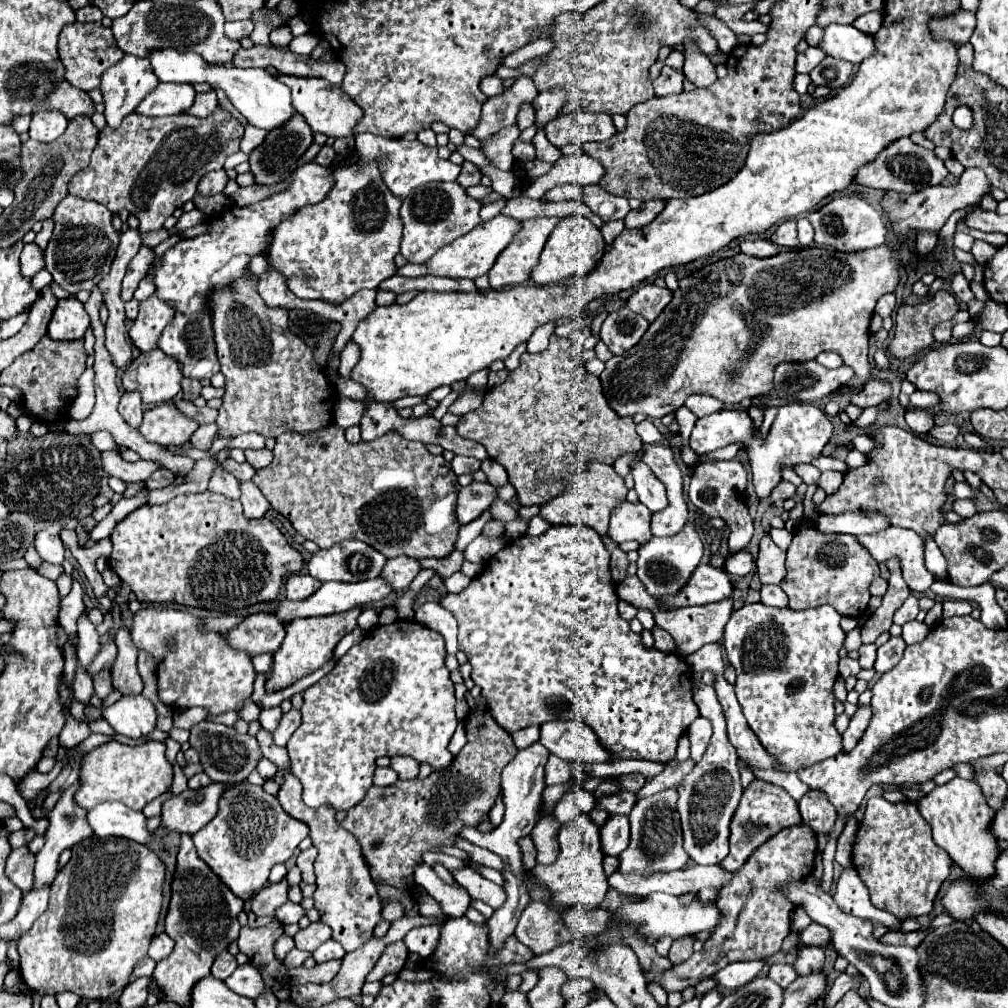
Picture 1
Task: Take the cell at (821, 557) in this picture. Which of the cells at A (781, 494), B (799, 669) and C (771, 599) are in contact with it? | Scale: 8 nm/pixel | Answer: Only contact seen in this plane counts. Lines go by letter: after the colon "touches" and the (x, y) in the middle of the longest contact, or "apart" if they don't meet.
A: apart
B: touches (817, 606)
C: touches (786, 595)

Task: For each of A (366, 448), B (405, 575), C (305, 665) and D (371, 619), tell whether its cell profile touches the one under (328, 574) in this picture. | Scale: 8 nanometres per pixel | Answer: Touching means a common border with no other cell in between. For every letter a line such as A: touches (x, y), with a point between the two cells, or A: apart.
A: touches (358, 540)
B: touches (383, 567)
C: apart
D: apart

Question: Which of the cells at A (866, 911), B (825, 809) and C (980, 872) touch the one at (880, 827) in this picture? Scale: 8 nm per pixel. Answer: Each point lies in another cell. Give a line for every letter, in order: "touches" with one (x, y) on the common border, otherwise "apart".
A: touches (869, 896)
B: apart
C: touches (931, 832)

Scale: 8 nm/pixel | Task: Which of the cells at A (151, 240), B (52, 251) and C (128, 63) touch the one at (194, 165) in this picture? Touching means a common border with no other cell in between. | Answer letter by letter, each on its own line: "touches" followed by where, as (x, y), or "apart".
A: touches (151, 231)
B: touches (93, 201)
C: touches (120, 123)

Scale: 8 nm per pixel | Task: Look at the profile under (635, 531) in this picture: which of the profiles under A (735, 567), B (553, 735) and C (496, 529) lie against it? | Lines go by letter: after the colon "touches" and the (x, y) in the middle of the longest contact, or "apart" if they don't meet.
A: apart
B: apart
C: apart

